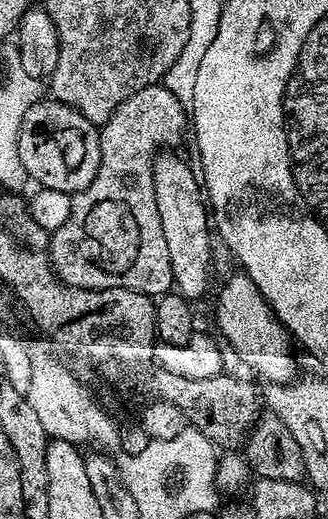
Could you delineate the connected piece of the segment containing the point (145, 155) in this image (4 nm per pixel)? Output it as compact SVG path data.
M157 84L155 86L147 86L146 88L138 88L138 92L134 92L126 100L122 100L122 104L118 104L118 108L114 113L102 123L99 127L100 163L98 164L98 172L94 176L94 180L90 180L90 184L86 188L82 188L77 194L71 195L72 203L70 204L69 218L61 227L51 231L46 243L48 261L51 262L52 271L56 273L57 278L61 282L65 282L65 284L74 288L86 288L87 290L126 288L127 290L142 292L149 296L167 294L173 289L174 283L172 281L170 252L166 249L166 236L162 236L162 216L158 216L158 200L154 200L152 160L158 152L163 151L165 148L176 148L176 145L180 142L180 137L184 134L184 122L186 126L185 103L180 102L178 96L174 96L174 92L170 92L162 84Z

